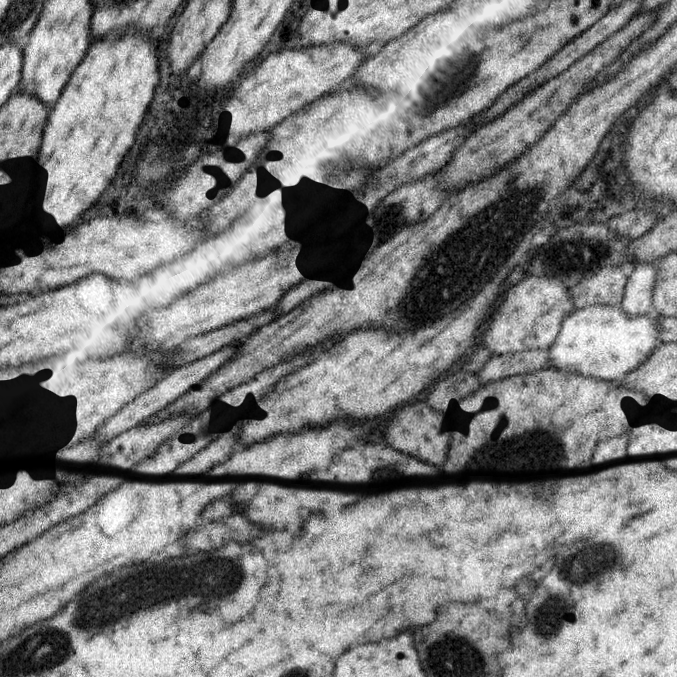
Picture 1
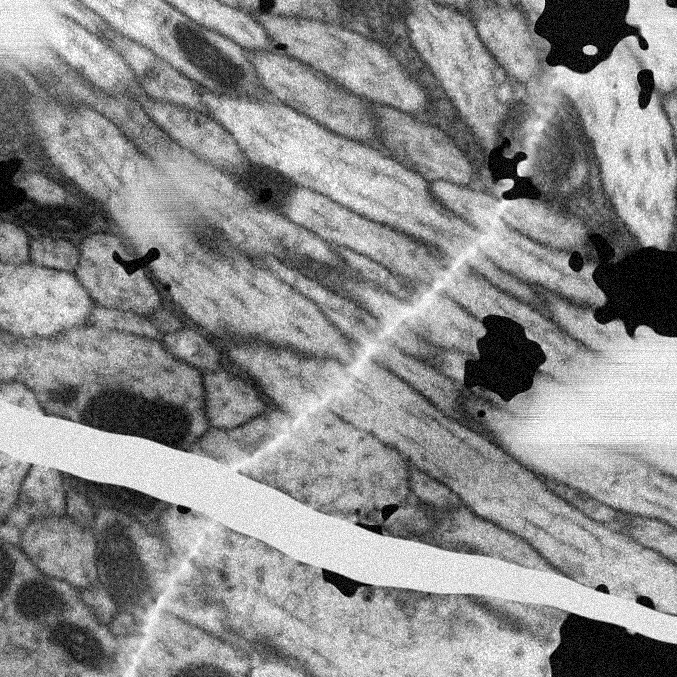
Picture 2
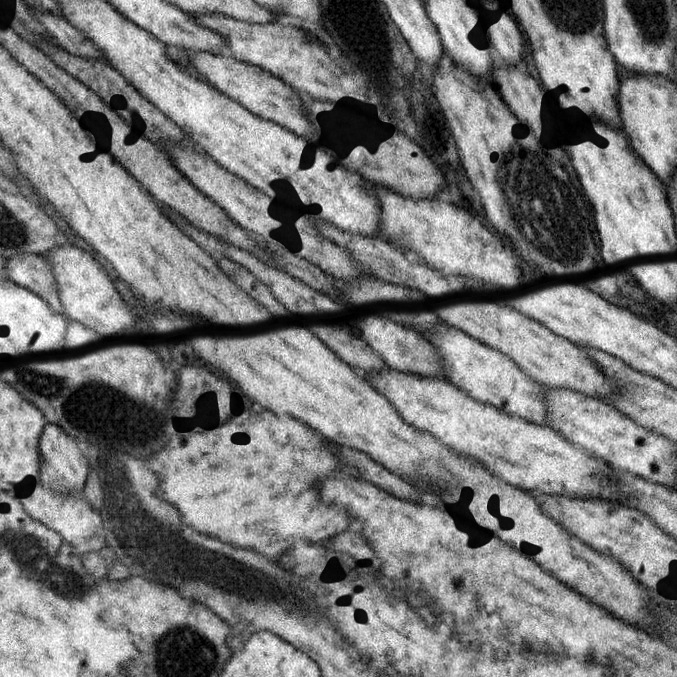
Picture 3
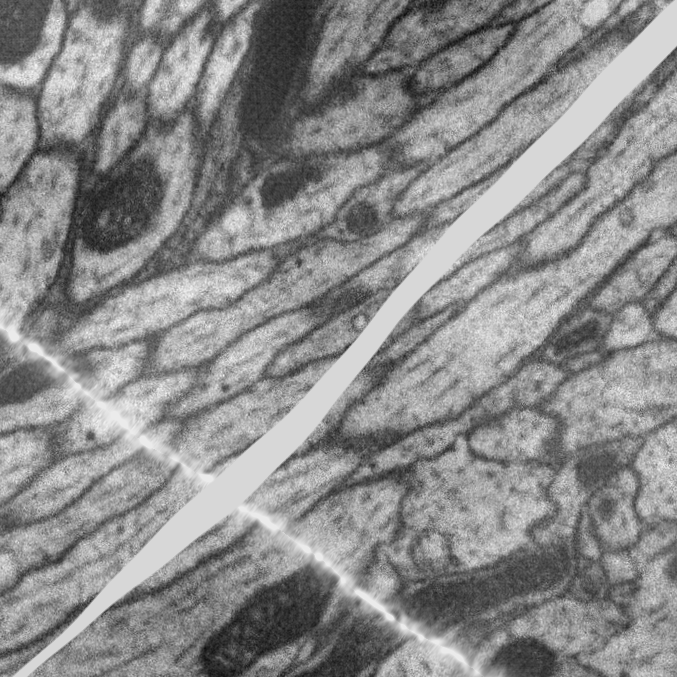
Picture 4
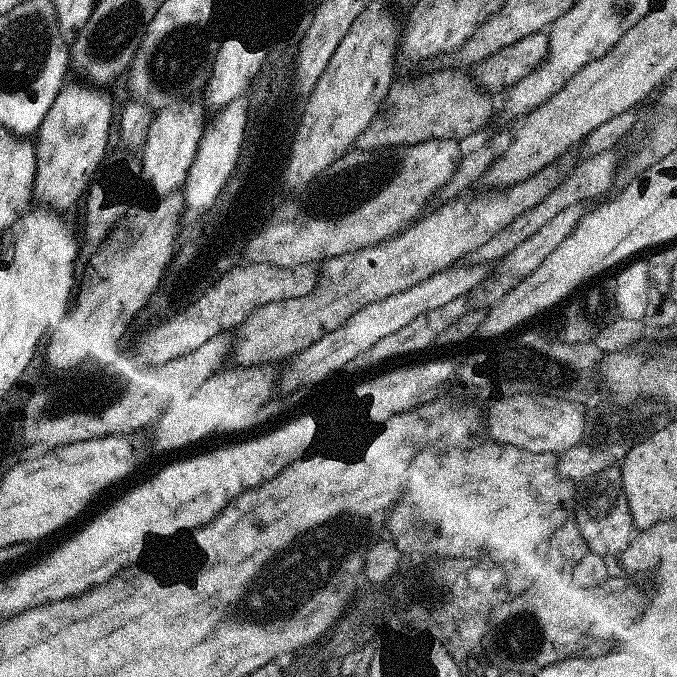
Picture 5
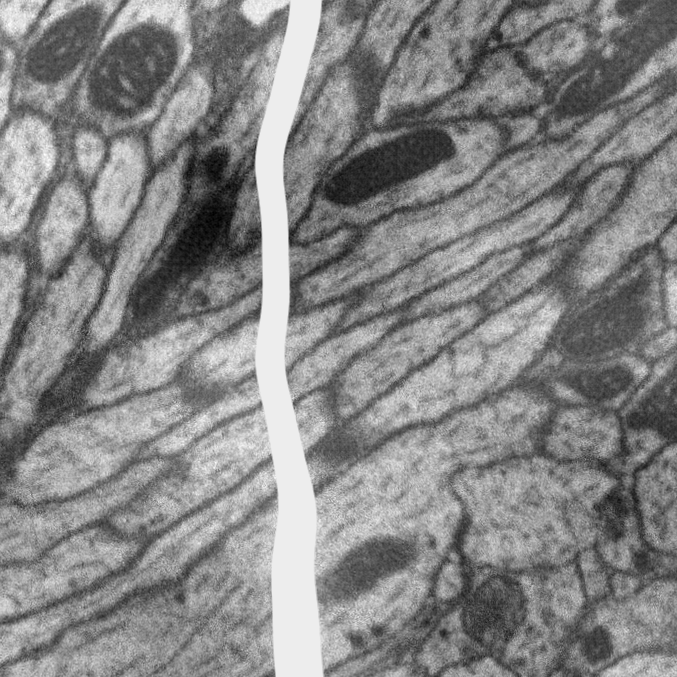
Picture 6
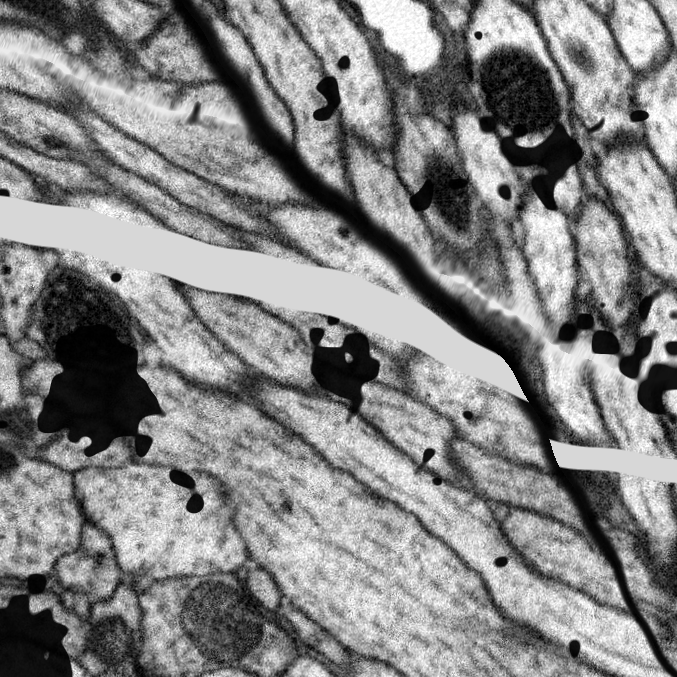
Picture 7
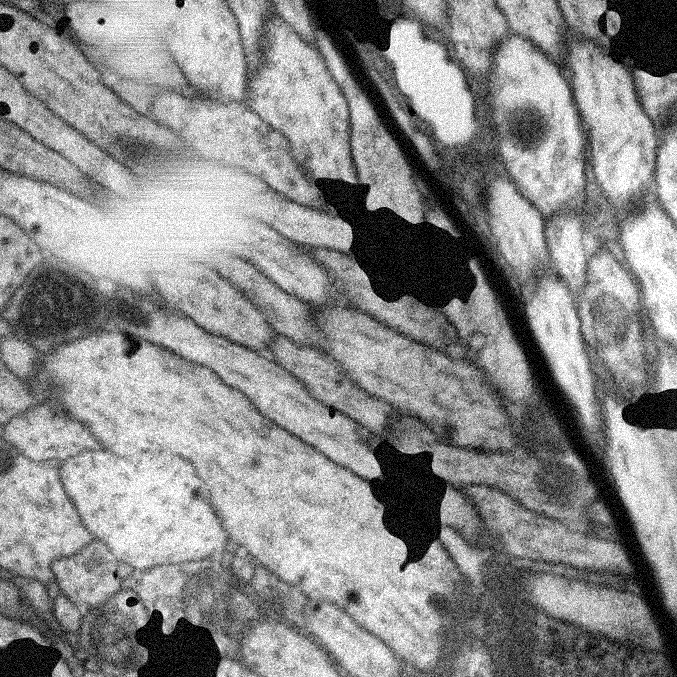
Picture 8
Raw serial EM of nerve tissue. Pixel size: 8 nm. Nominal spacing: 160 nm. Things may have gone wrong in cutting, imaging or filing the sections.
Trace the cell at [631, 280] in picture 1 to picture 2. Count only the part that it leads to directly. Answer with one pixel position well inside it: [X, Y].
[12, 243]

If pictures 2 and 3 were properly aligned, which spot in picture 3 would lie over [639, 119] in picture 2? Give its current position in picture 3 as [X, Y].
[627, 170]

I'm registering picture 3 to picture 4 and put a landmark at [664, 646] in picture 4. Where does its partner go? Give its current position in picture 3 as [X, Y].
[27, 624]

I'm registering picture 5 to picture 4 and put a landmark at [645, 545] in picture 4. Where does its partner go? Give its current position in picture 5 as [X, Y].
[634, 529]

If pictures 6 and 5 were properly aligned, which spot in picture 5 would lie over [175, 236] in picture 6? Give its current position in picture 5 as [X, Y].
[201, 252]

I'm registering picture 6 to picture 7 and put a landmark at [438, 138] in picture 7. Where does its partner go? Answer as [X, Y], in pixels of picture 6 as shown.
[203, 143]

